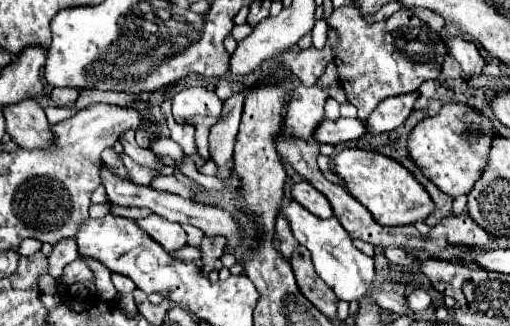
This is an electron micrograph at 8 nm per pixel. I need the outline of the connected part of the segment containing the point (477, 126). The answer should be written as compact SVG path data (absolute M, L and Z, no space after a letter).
M445 104L433 118L421 120L407 138L409 158L421 168L421 172L451 198L469 194L475 180L481 178L487 166L489 146L493 142L493 124L463 104Z

